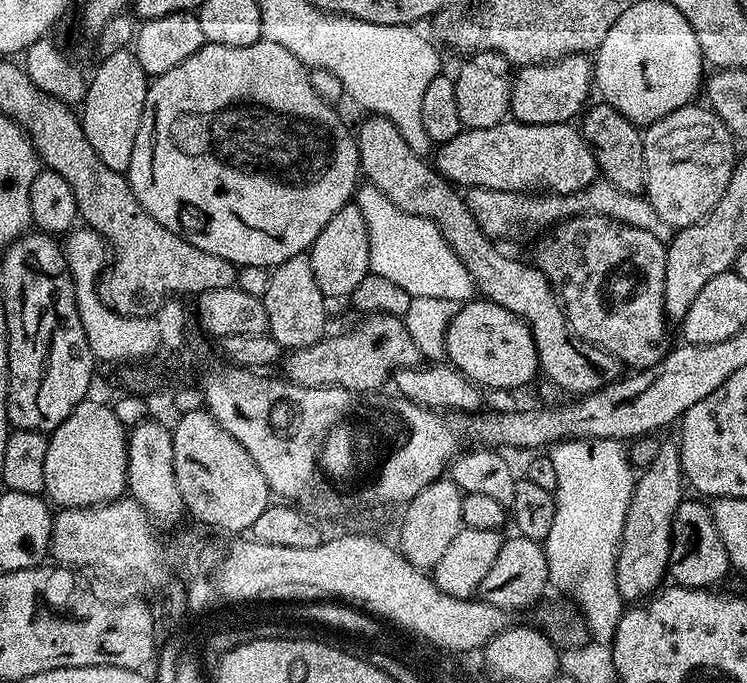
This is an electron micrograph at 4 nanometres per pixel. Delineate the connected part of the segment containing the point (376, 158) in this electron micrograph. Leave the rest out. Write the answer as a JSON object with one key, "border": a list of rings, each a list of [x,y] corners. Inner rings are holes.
{"border":[[[369,115],[364,119],[368,120],[362,121],[360,132],[358,128],[355,133],[363,179],[368,179],[380,191],[377,193],[383,199],[394,202],[394,206],[406,210],[406,214],[433,220],[442,238],[446,238],[466,270],[470,270],[470,278],[476,284],[477,293],[528,323],[542,376],[550,383],[557,384],[562,391],[575,394],[587,394],[605,388],[617,379],[622,372],[620,361],[603,348],[597,348],[595,344],[577,336],[569,328],[560,297],[547,276],[531,263],[523,264],[512,256],[503,256],[495,248],[497,245],[484,236],[474,214],[468,209],[467,199],[463,195],[460,197],[456,193],[459,191],[425,157],[410,150],[410,144],[402,138],[394,122],[384,116]]]}

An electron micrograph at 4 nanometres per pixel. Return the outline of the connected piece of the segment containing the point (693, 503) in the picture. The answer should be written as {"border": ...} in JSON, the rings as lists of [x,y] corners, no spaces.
{"border":[[[699,499],[696,500],[681,500],[674,514],[668,576],[676,579],[673,581],[681,588],[711,589],[719,585],[716,583],[730,572],[730,561],[726,554],[726,546],[722,546],[722,538],[718,538],[716,524],[712,521],[711,507]]]}

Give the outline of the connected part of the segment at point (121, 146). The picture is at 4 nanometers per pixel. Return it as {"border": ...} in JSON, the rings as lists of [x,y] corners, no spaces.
{"border":[[[120,50],[104,59],[89,79],[85,97],[80,108],[81,124],[87,141],[98,154],[98,158],[112,170],[125,173],[133,158],[134,141],[137,138],[138,126],[141,125],[142,110],[145,109],[149,77],[142,70],[135,51]]]}

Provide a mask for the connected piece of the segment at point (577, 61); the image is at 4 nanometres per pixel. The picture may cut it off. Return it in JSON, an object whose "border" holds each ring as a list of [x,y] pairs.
{"border":[[[583,53],[564,56],[549,64],[523,65],[513,77],[509,104],[513,119],[526,125],[569,123],[587,105],[594,84],[594,66]]]}

